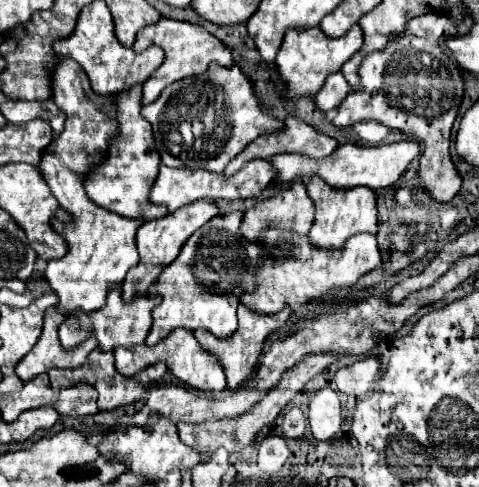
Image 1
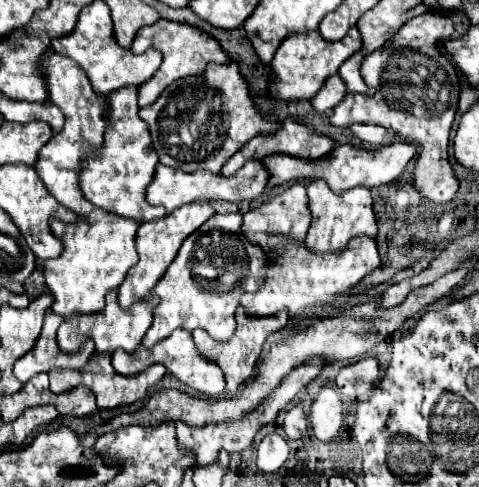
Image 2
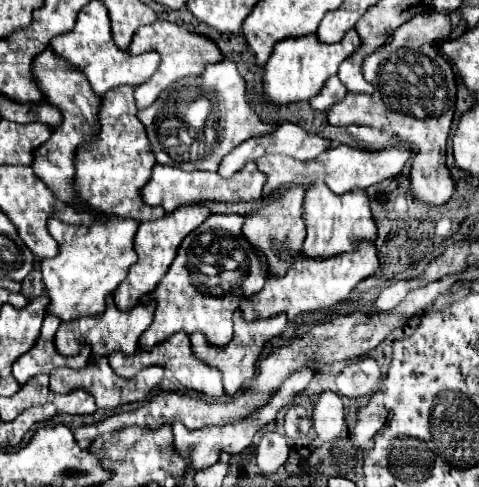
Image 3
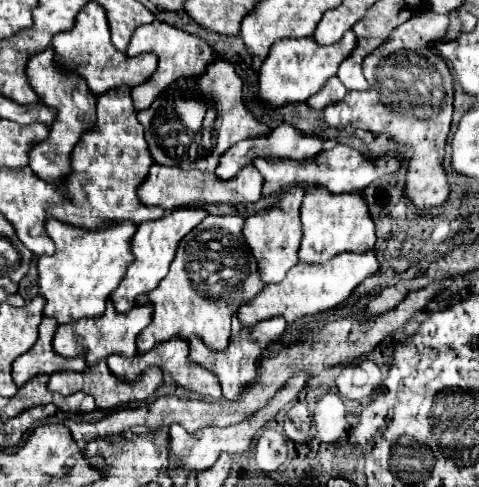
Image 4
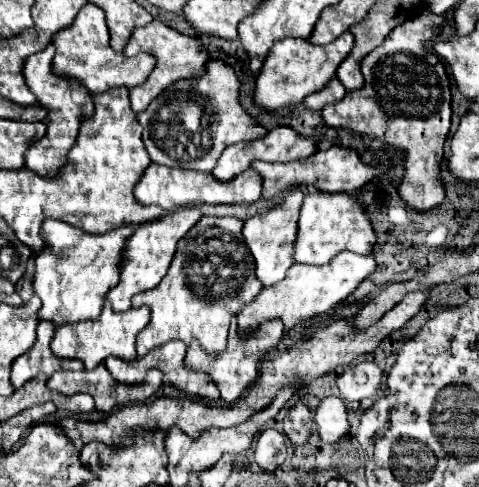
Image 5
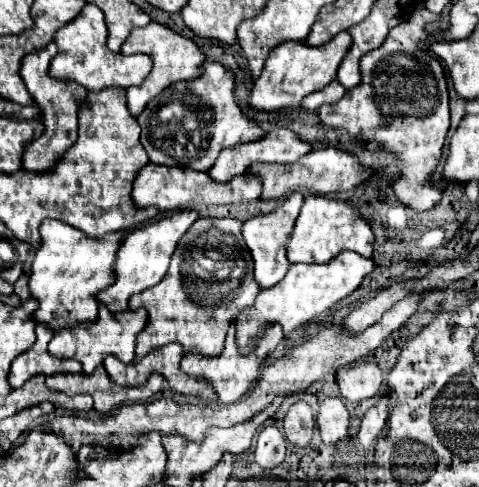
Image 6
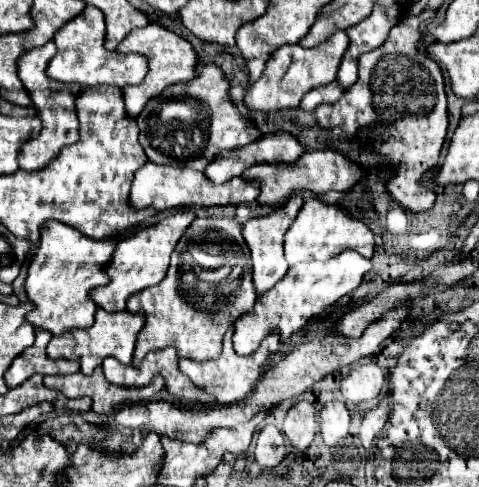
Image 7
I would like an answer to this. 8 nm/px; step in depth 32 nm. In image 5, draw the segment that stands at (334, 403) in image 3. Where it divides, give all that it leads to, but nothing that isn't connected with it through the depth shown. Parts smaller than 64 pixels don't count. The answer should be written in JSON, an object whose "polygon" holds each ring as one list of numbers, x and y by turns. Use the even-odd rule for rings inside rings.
{"polygon":[[326,396,320,404,320,416,314,416,318,434,324,442,338,442,348,434,348,412,338,396]]}

